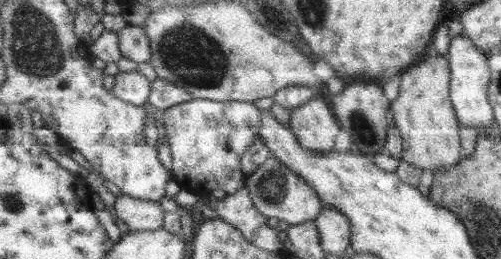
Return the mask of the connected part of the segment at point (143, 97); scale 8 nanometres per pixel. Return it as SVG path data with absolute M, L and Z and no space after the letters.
M120 72L116 75L114 89L111 92L125 102L143 107L144 103L149 103L153 94L153 83L140 72Z

